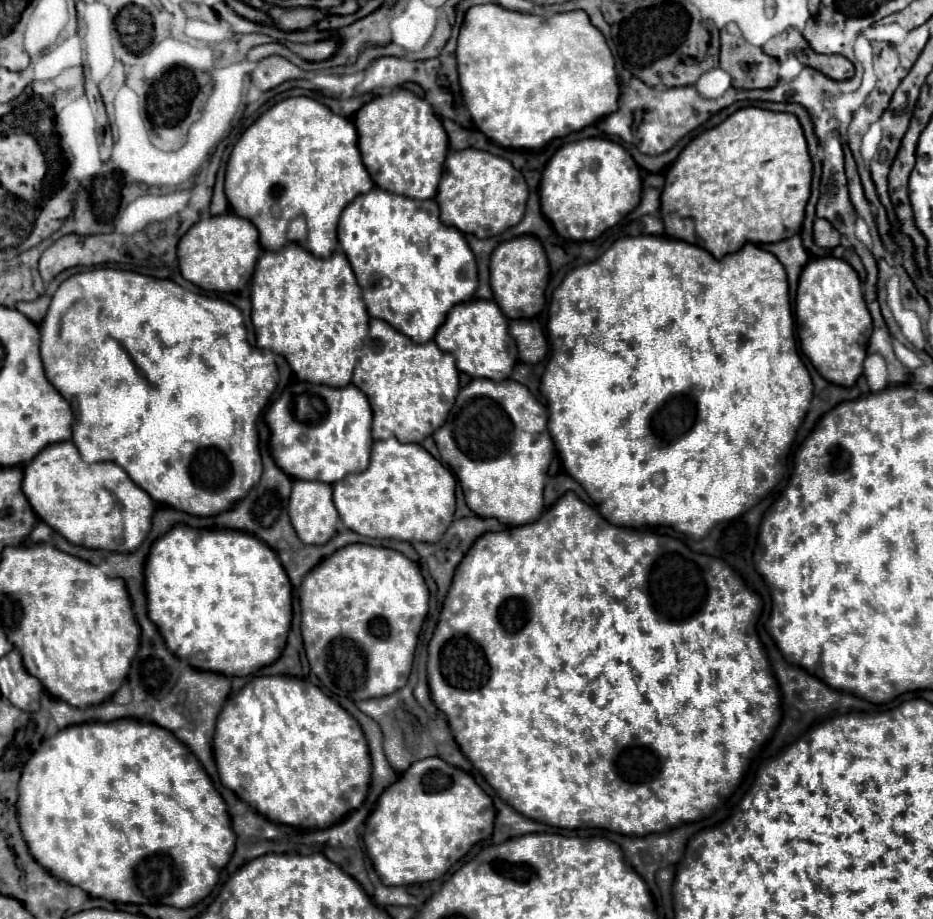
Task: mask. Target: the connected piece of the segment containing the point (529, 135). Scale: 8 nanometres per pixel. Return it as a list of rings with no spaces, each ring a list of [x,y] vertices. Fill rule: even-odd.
[[[488,3],[488,5],[476,5],[466,13],[466,19],[460,27],[458,37],[458,49],[456,49],[456,61],[458,61],[458,75],[460,75],[460,91],[464,97],[464,103],[472,115],[474,125],[492,141],[508,149],[530,149],[541,150],[546,143],[558,137],[566,137],[574,131],[580,131],[598,119],[614,113],[618,109],[618,77],[614,71],[614,57],[602,37],[602,33],[590,23],[588,15],[584,11],[570,11],[570,13],[558,13],[552,17],[538,17],[528,13],[516,13],[502,9],[500,5]]]

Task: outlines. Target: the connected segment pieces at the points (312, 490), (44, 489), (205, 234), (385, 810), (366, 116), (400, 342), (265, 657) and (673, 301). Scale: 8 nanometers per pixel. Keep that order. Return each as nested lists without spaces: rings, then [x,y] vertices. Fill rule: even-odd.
[[[294,481],[288,515],[302,543],[324,545],[338,527],[332,485],[320,481]]]
[[[72,441],[44,447],[24,467],[24,495],[34,513],[70,543],[116,553],[134,553],[140,547],[156,507],[152,497],[134,485],[122,467],[116,463],[84,463]]]
[[[232,213],[198,221],[178,243],[178,267],[182,277],[204,291],[242,291],[254,273],[258,255],[260,243],[256,227],[248,219]]]
[[[440,757],[420,759],[400,775],[396,783],[384,789],[376,809],[366,821],[364,845],[374,863],[374,869],[384,885],[412,885],[426,883],[442,877],[448,869],[460,861],[478,841],[492,835],[494,827],[494,805],[492,799],[476,785],[472,775],[446,763]]]
[[[396,89],[390,95],[376,97],[362,105],[354,117],[354,125],[358,131],[358,149],[372,181],[390,193],[428,199],[436,195],[448,151],[448,137],[432,107],[420,99],[418,111],[416,103],[418,97],[412,91]]]
[[[370,319],[370,331],[364,339],[352,385],[356,385],[370,401],[374,413],[372,437],[396,437],[400,443],[422,443],[444,425],[460,389],[458,369],[450,353],[440,351],[434,341],[414,343],[380,319]]]
[[[176,525],[154,541],[144,577],[148,617],[162,633],[168,649],[188,665],[226,677],[244,677],[280,657],[292,621],[292,585],[276,553],[258,537],[232,529],[200,531]]]
[[[662,235],[624,237],[596,261],[576,267],[560,283],[552,293],[548,315],[552,355],[540,383],[540,393],[546,397],[550,411],[548,431],[562,457],[564,469],[586,489],[600,513],[612,525],[632,529],[640,529],[644,525],[666,525],[692,539],[702,539],[714,525],[738,517],[754,507],[784,475],[786,453],[812,399],[812,381],[796,349],[786,273],[772,253],[756,247],[754,243],[746,243],[740,251],[718,261],[706,249],[686,241],[666,239]]]

